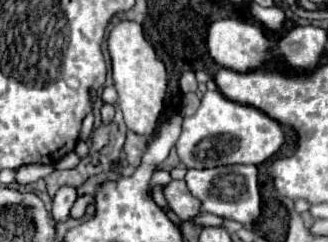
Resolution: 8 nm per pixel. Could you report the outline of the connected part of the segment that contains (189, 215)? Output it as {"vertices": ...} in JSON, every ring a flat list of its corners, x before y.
{"vertices":[[172,181,172,183,168,185,168,189,170,189,170,187,176,187,176,197,168,197,168,195,166,195,170,209,172,209,182,221,192,221,192,219,196,219,196,217,202,213,202,205,200,205,200,201,188,191,186,183,184,183,184,181]]}

